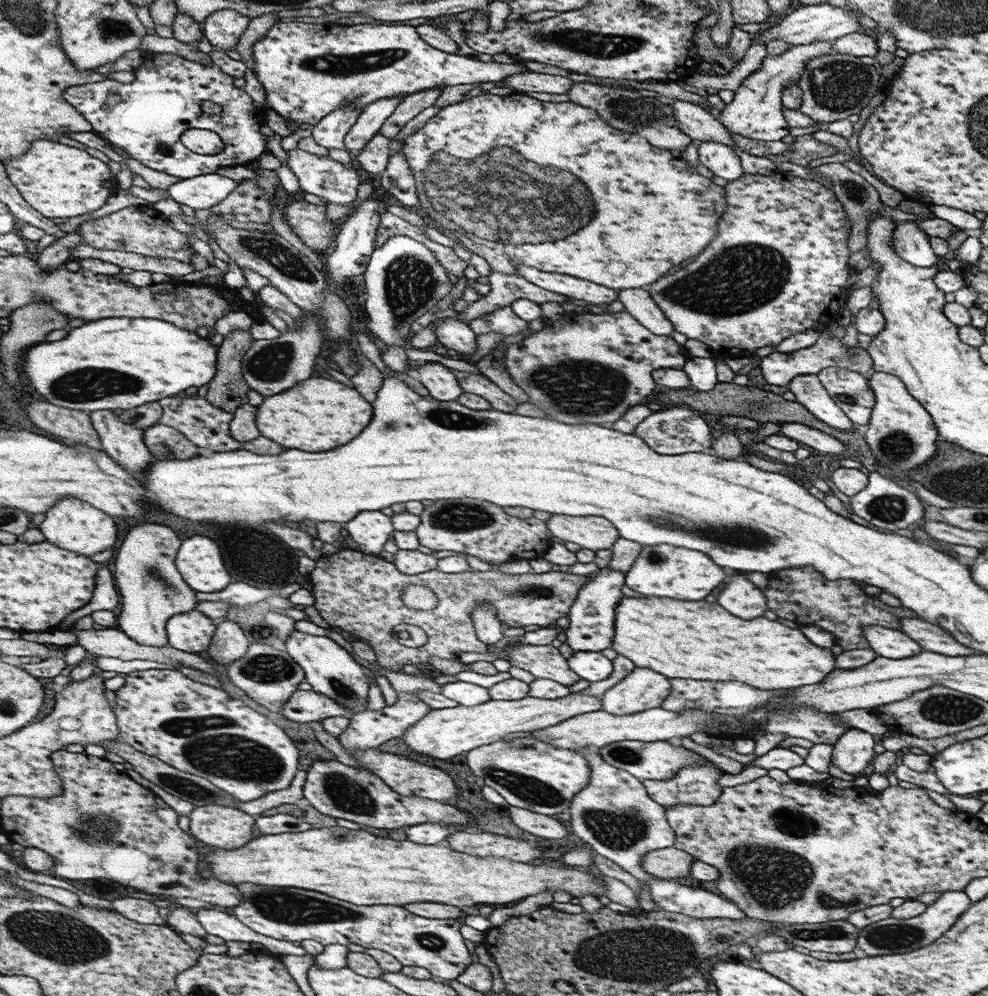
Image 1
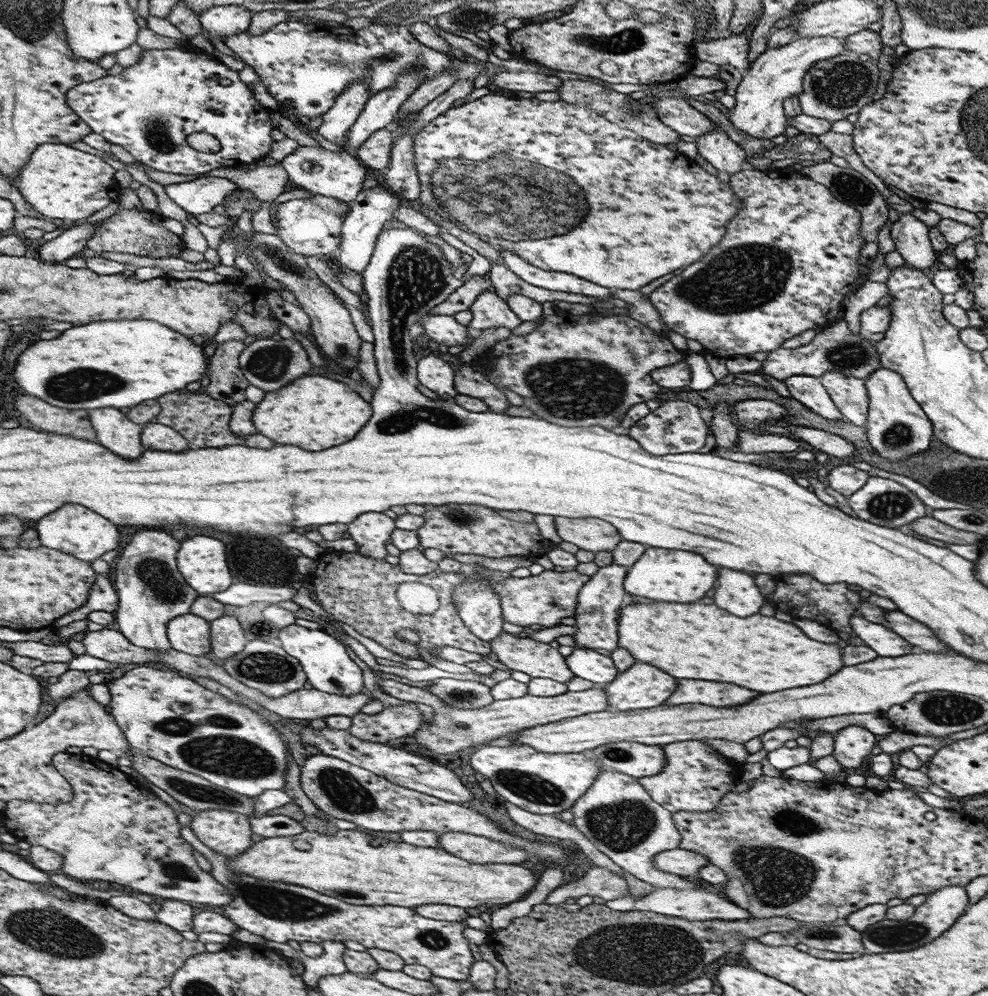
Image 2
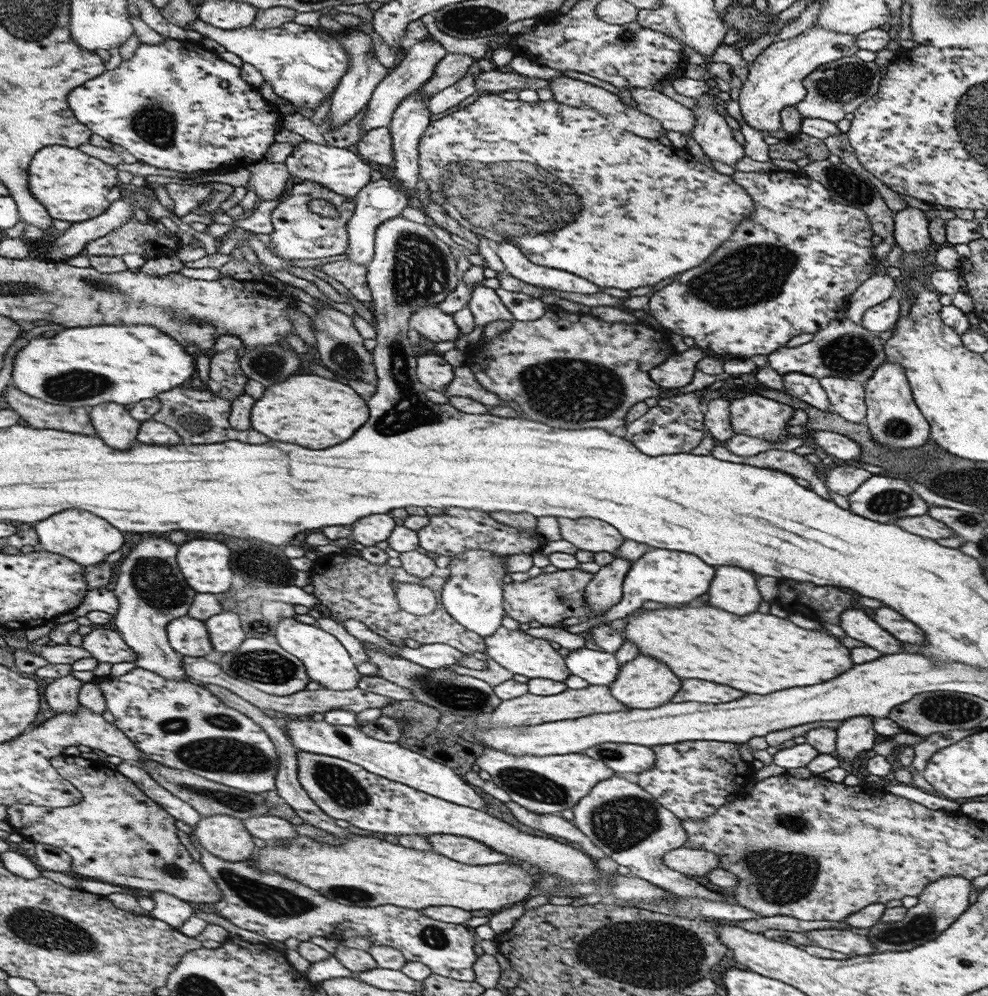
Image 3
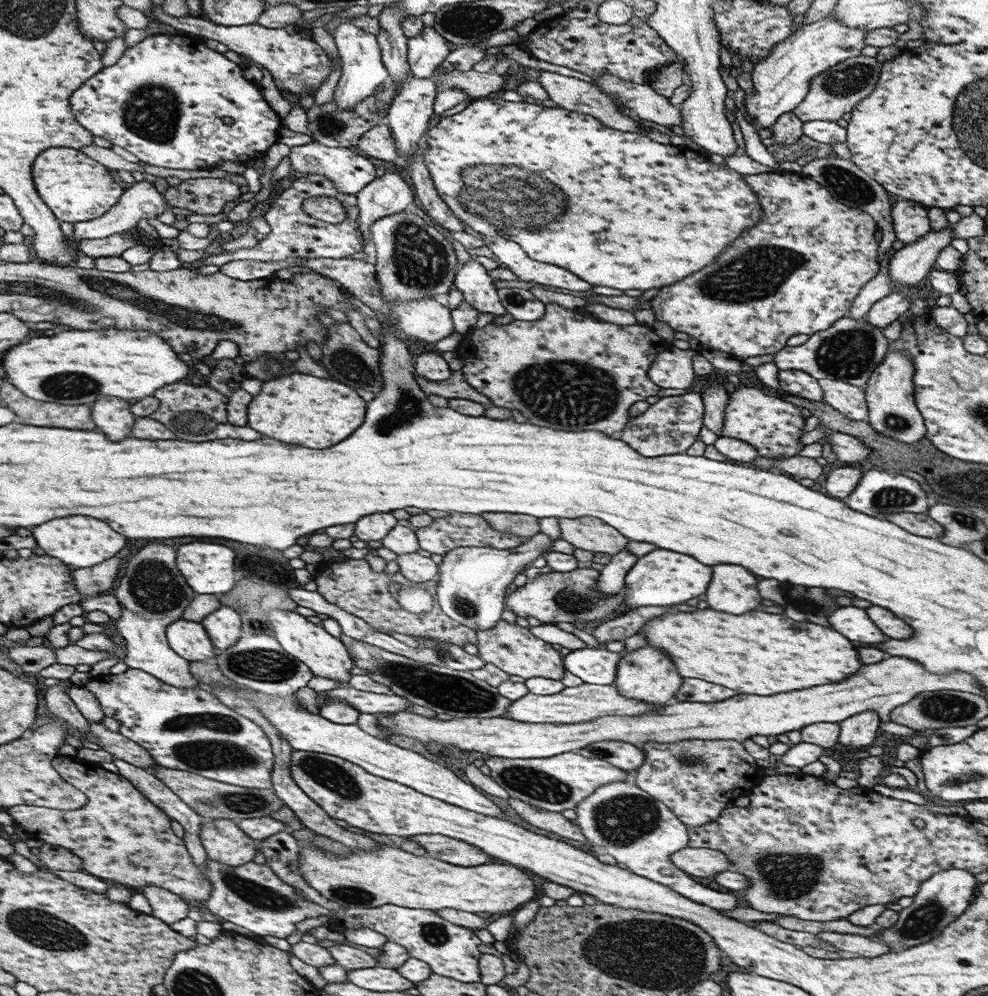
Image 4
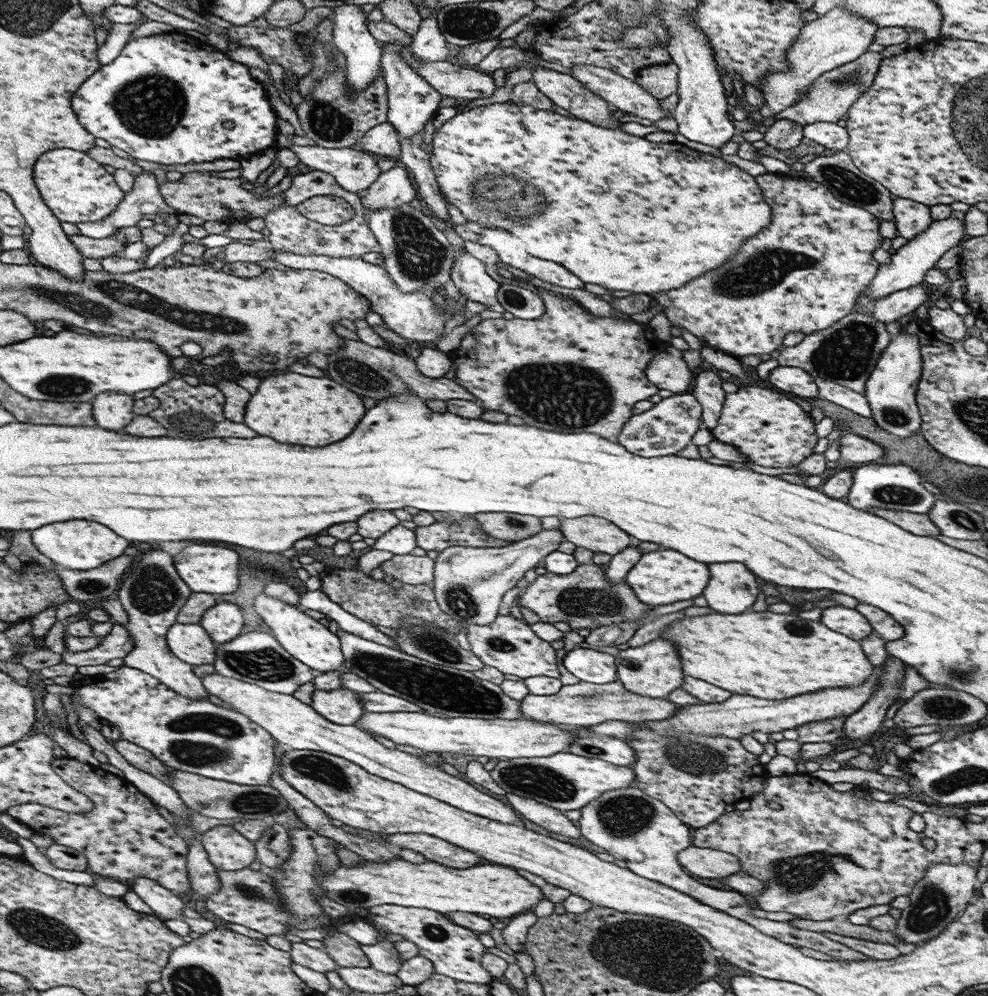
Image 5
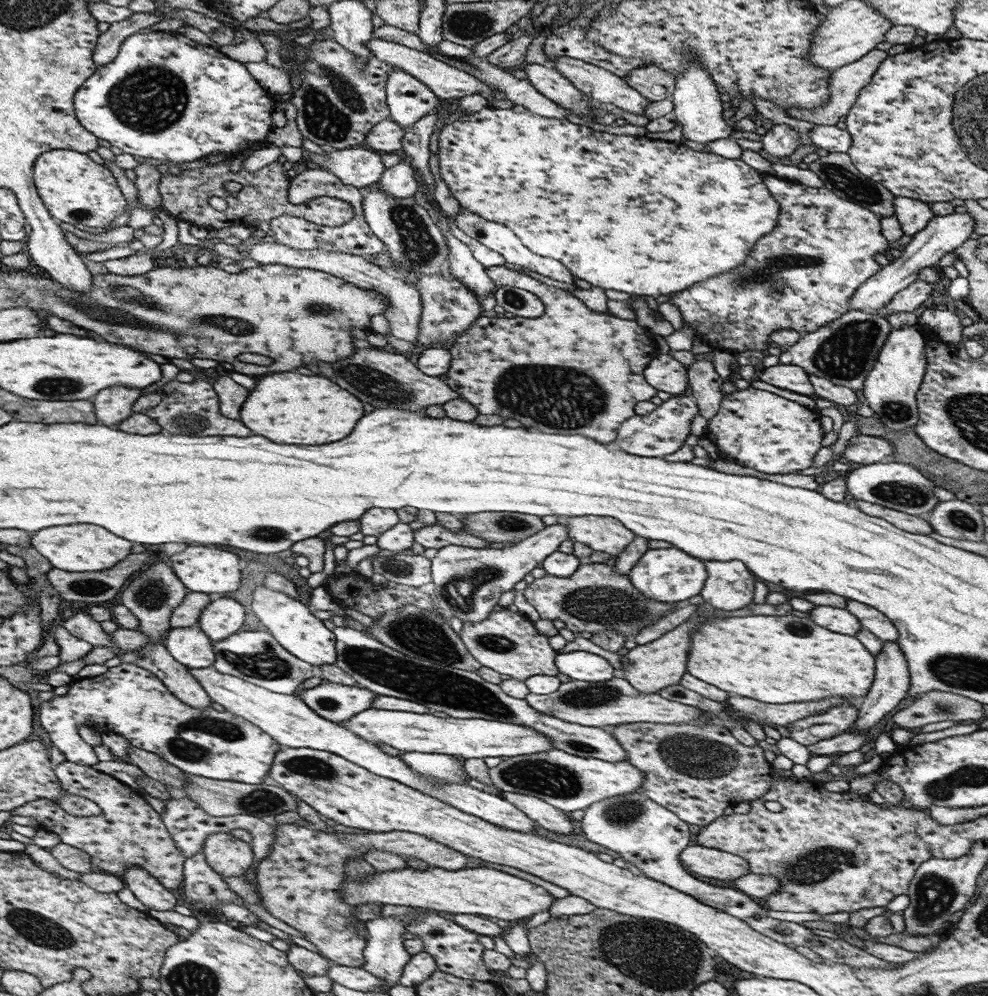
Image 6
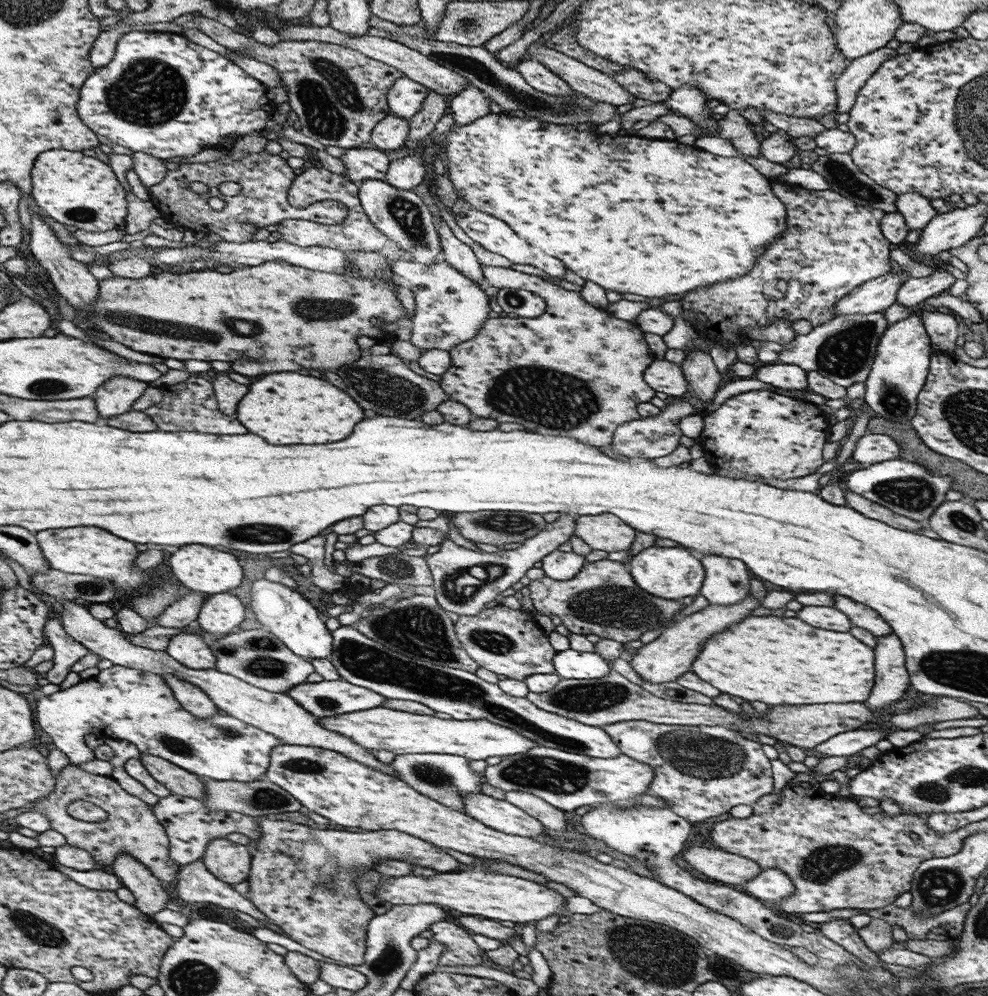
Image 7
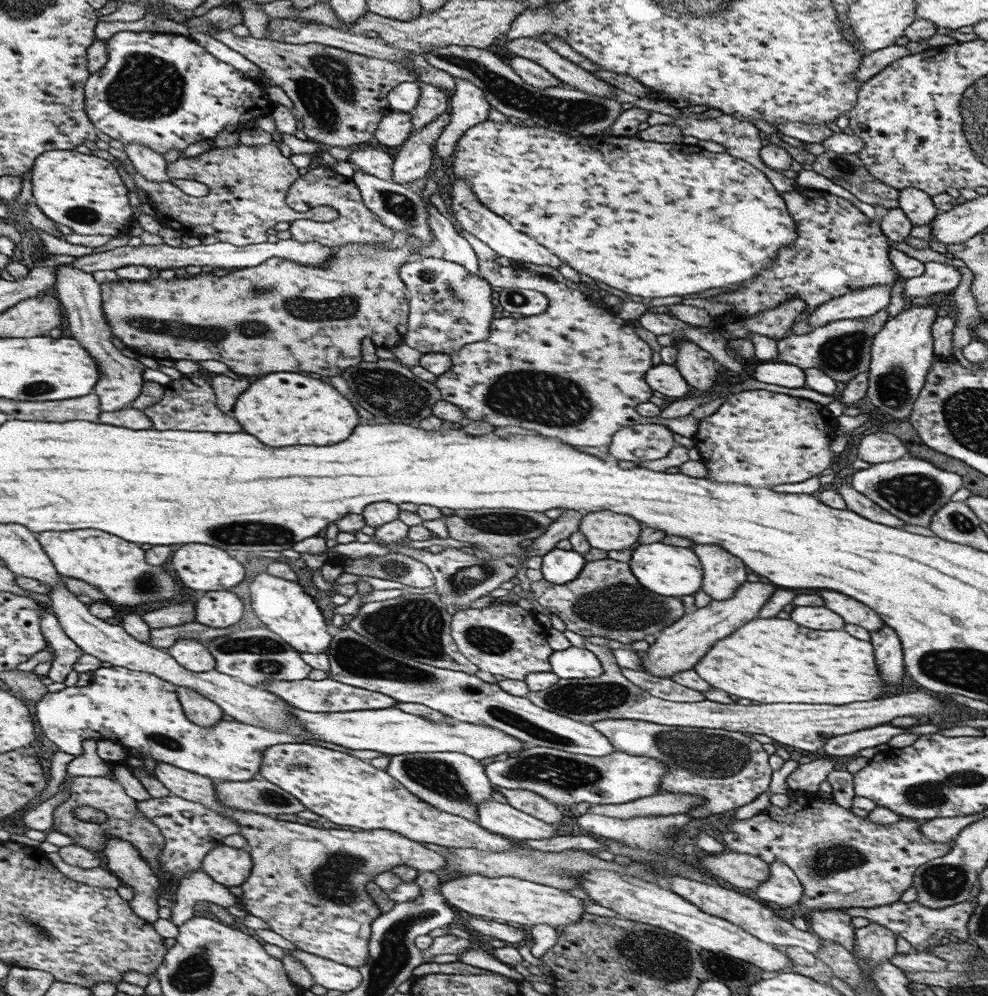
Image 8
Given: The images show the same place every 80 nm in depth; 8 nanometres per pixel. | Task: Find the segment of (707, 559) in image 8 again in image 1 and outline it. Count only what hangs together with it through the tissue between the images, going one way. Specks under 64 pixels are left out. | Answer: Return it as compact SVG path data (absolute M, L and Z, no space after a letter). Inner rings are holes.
M732 576L726 588L718 594L718 604L744 620L758 618L766 612L764 594L750 580L746 580L746 576Z

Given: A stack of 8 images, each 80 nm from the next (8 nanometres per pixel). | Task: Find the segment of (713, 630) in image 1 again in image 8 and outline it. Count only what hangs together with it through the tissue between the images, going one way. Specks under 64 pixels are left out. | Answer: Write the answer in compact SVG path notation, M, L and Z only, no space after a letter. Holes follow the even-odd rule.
M770 618L750 620L732 636L716 642L693 668L712 687L735 694L740 698L756 700L760 704L776 702L808 702L808 704L850 704L882 696L887 690L885 680L874 660L870 641L858 640L842 630L810 630L792 620Z

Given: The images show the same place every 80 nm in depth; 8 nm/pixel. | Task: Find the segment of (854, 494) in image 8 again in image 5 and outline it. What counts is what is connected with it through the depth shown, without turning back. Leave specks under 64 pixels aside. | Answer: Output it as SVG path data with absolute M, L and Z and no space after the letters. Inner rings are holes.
M872 507L867 508L867 511L870 514L888 519L895 525L900 526L900 528L912 532L912 534L918 534L918 536L936 536L936 534L940 534L938 527L930 520L928 513L916 514L912 512Z

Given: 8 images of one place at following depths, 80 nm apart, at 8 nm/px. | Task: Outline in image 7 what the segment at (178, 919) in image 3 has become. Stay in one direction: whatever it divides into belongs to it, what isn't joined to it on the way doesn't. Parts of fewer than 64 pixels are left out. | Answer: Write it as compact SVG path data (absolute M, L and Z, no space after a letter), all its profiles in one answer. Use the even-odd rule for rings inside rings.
M120 854L109 871L118 876L122 885L134 895L135 907L140 912L153 917L153 914L166 909L169 896L145 864L128 854Z

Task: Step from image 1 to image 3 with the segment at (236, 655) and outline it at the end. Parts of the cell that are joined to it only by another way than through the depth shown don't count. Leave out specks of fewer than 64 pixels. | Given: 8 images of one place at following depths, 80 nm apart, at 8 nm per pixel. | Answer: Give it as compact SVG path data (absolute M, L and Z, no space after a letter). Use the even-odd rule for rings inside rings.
M230 610L208 618L208 620L204 621L204 625L207 626L215 650L223 653L236 650L246 638L246 634L240 628L238 614L230 612Z

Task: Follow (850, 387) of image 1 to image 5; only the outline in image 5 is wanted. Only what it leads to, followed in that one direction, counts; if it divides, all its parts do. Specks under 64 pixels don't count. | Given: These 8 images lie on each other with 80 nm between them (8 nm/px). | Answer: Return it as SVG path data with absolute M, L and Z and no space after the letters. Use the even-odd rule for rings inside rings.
M818 378L815 380L818 386L818 398L836 404L862 418L871 418L872 412L866 396L852 389L838 385L834 382Z

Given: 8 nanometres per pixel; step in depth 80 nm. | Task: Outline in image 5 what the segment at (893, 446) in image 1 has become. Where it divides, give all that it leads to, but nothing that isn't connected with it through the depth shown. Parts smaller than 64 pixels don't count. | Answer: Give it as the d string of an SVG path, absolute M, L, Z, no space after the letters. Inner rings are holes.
M902 330L896 338L892 338L888 348L882 352L874 371L865 383L863 395L866 396L866 401L869 403L872 420L880 428L902 439L918 433L922 420L915 392L918 389L921 375L922 356L920 356L918 335L912 335Z

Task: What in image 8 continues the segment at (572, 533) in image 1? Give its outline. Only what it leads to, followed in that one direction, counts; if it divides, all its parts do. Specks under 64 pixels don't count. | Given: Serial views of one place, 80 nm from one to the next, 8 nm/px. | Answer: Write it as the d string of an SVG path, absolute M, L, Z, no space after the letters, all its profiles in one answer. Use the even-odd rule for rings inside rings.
M591 512L581 518L579 531L587 536L592 548L610 552L627 550L639 542L642 524L630 516L614 512Z

